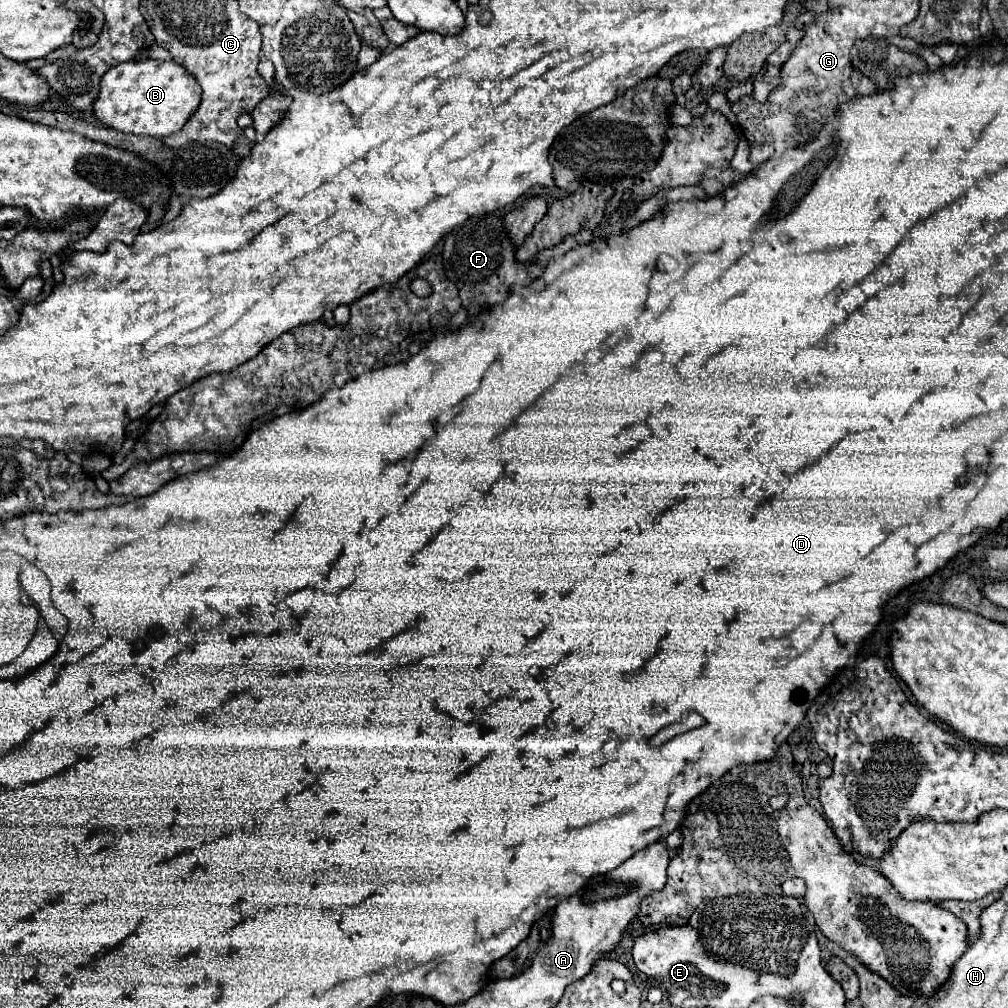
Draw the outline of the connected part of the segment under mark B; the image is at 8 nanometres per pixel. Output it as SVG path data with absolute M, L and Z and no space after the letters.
M145 59L127 61L109 69L101 79L101 91L93 103L97 119L121 133L167 137L179 131L201 103L197 79L177 61Z

